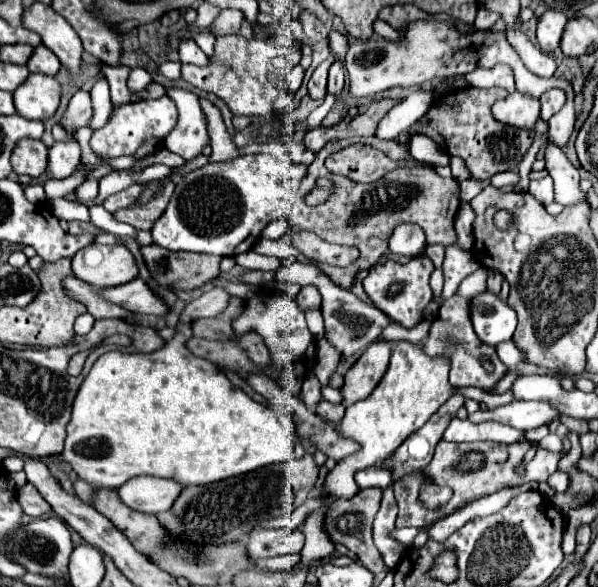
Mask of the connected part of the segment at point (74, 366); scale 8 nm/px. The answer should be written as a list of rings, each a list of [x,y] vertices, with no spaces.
[[[80,352],[71,357],[67,367],[68,375],[80,375],[89,353]]]

